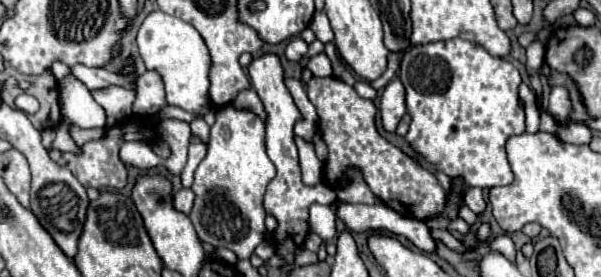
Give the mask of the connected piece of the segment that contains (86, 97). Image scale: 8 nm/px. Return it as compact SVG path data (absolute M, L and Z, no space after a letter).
M72 73L60 81L60 111L64 119L78 125L80 129L102 127L104 111L92 99L90 91Z

